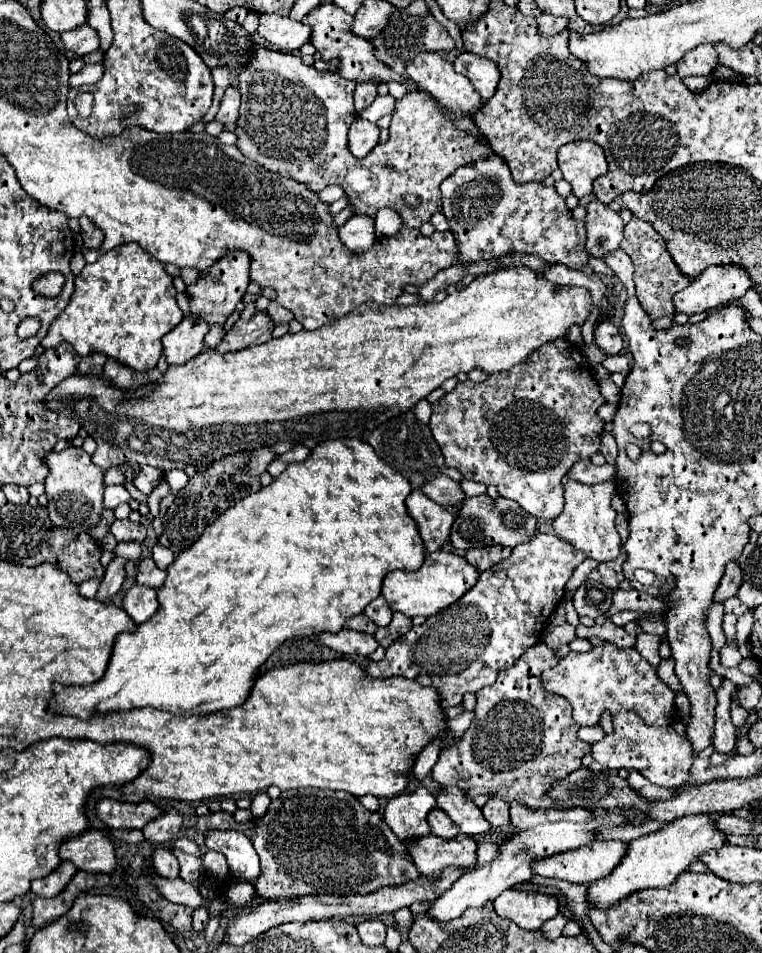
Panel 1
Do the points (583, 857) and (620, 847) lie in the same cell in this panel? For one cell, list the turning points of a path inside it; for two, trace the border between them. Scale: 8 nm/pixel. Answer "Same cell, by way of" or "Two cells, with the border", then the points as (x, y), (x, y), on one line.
Same cell, by way of (602, 854)

